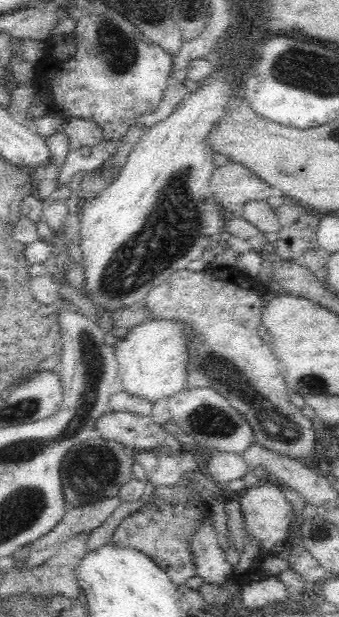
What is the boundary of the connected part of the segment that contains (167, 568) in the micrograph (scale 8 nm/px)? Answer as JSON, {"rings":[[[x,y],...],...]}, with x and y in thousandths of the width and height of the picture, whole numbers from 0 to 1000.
{"rings":[[[590,807],[546,817],[490,817],[469,814],[460,822],[422,822],[413,828],[369,838],[339,856],[322,883],[404,890],[413,896],[451,906],[463,917],[493,929],[504,943],[540,953],[549,940],[575,932],[569,903],[558,893],[558,875],[581,856],[581,843],[611,835],[611,818]]]}

